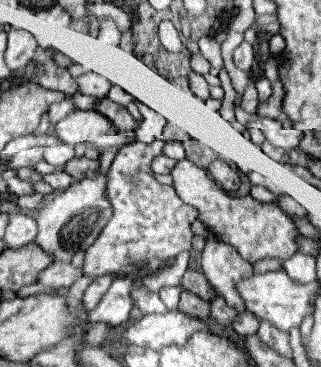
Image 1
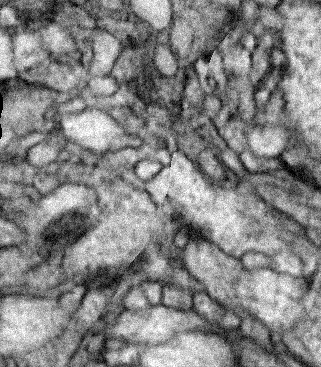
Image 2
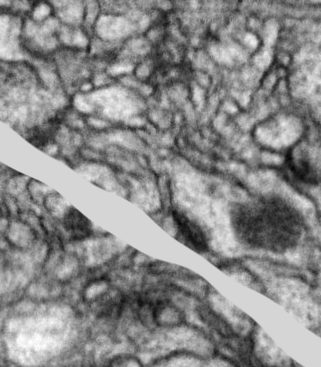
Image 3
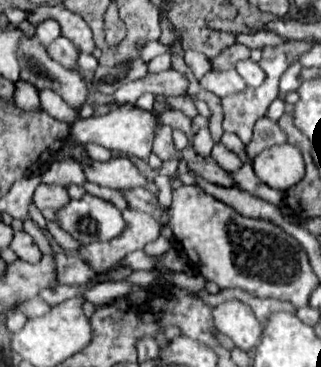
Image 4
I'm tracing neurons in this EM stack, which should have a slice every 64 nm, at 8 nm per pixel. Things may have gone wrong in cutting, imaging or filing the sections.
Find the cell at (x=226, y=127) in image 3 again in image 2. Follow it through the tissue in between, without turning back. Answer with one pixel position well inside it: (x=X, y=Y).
(x=212, y=105)

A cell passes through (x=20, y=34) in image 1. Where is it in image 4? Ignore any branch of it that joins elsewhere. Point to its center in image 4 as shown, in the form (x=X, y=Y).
(x=63, y=51)

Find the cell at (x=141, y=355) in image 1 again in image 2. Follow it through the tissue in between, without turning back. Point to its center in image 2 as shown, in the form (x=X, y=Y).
(x=117, y=353)

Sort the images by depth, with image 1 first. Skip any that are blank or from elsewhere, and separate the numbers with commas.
1, 2, 3, 4

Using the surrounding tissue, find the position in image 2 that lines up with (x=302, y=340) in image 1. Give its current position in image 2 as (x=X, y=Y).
(x=284, y=336)

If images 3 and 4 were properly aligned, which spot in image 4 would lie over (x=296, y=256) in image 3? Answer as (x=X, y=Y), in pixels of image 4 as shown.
(x=291, y=289)

